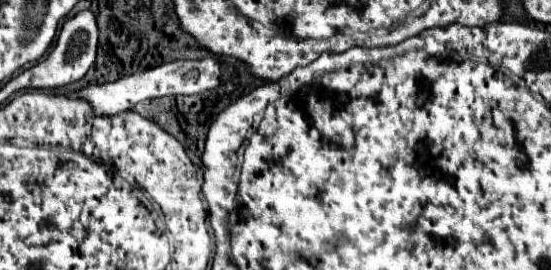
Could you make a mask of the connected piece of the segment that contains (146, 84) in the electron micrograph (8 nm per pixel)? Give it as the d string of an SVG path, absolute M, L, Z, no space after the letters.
M204 57L204 59L194 59L194 61L162 63L154 69L122 77L114 83L88 85L76 93L70 93L70 97L80 97L80 99L90 101L96 115L116 115L116 113L132 109L136 103L144 99L154 99L154 97L164 97L164 95L196 95L196 93L216 89L220 83L222 83L220 61L214 57Z

